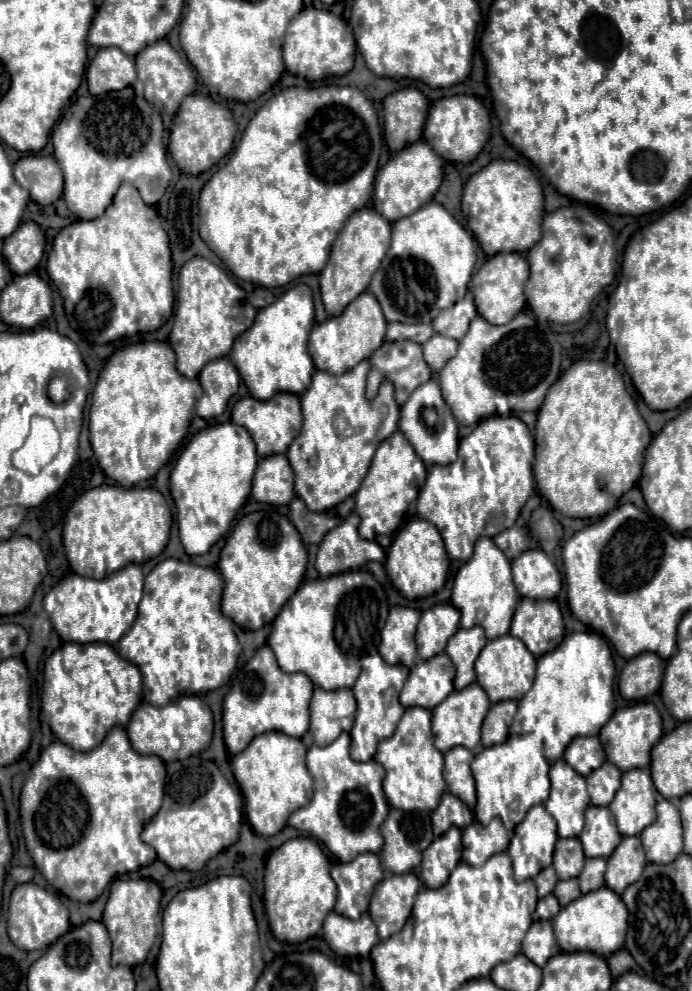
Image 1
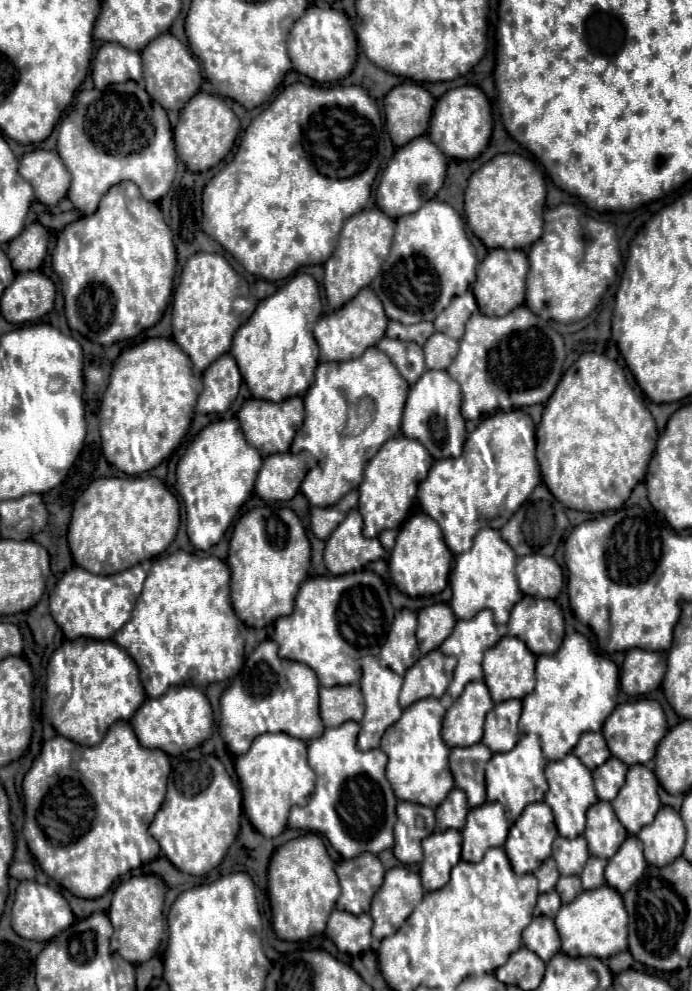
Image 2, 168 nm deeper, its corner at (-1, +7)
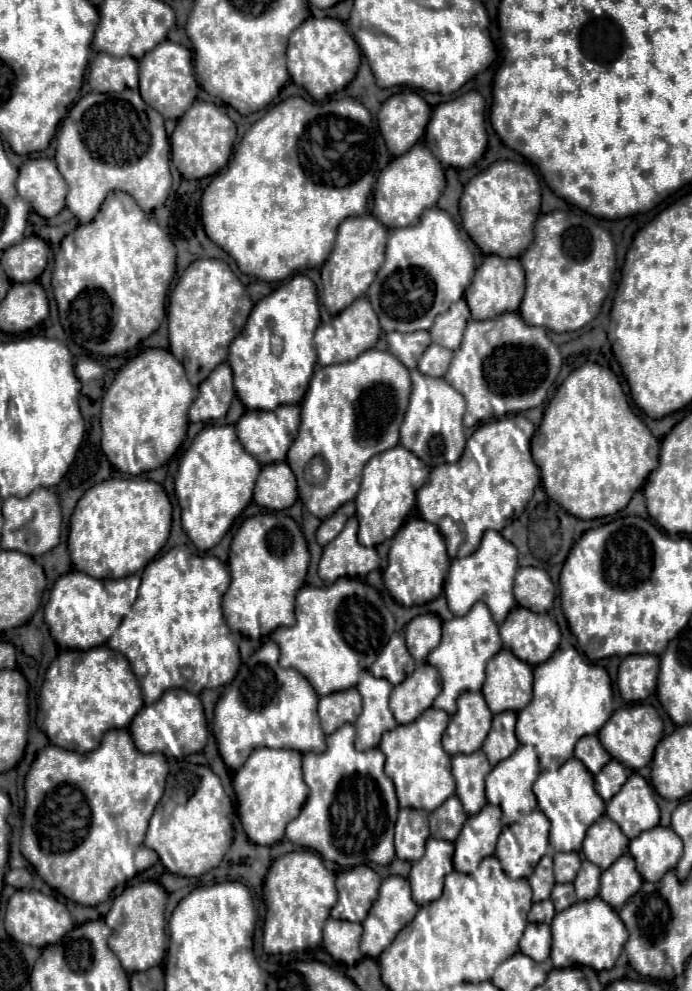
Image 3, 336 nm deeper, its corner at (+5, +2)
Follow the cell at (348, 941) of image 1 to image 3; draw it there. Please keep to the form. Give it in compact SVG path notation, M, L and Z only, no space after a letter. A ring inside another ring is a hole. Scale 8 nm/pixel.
M329 918L323 928L323 948L337 960L347 966L357 964L363 954L359 950L363 926L349 920Z

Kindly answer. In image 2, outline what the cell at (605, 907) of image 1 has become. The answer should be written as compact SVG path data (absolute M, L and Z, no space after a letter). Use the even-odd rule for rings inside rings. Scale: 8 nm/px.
M609 885L583 891L579 897L575 897L575 901L561 905L555 917L555 925L561 937L561 951L571 957L593 955L605 961L611 955L627 949L627 911L619 893L615 893L615 889Z

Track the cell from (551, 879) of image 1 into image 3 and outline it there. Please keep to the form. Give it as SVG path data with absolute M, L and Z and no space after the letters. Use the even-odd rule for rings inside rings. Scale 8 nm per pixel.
M547 854L545 858L541 858L541 862L535 866L535 872L529 878L529 884L533 888L533 902L541 902L547 900L553 886L555 886L555 878L553 878L553 858L551 854Z

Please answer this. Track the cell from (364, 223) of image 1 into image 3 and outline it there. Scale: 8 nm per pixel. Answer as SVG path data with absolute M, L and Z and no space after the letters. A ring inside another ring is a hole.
M371 214L357 216L357 218L345 218L339 224L333 252L321 270L321 280L323 280L321 300L329 314L333 316L339 314L353 300L367 294L385 258L385 242L387 242L387 228L381 222L377 222L377 218Z

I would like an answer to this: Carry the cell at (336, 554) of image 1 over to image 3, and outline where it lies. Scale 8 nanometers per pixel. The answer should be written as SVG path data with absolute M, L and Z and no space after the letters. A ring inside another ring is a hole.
M349 518L343 532L323 548L319 578L325 582L335 582L337 578L363 578L377 568L377 550L357 542L357 518Z

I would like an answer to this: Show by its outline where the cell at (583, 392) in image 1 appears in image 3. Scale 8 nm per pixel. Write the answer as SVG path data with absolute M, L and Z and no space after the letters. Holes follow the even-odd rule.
M593 362L565 378L531 440L531 452L541 470L547 496L583 520L623 510L633 492L657 468L659 448L661 442L631 412L617 376Z

